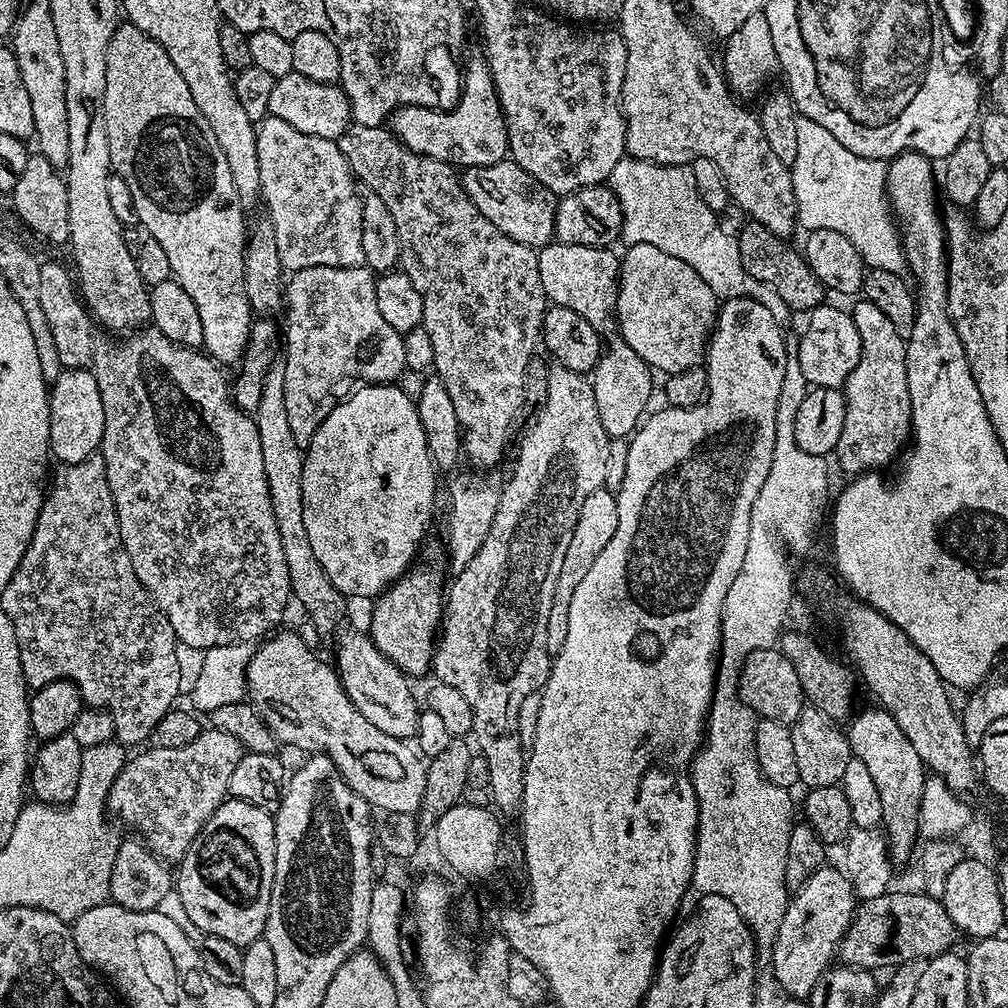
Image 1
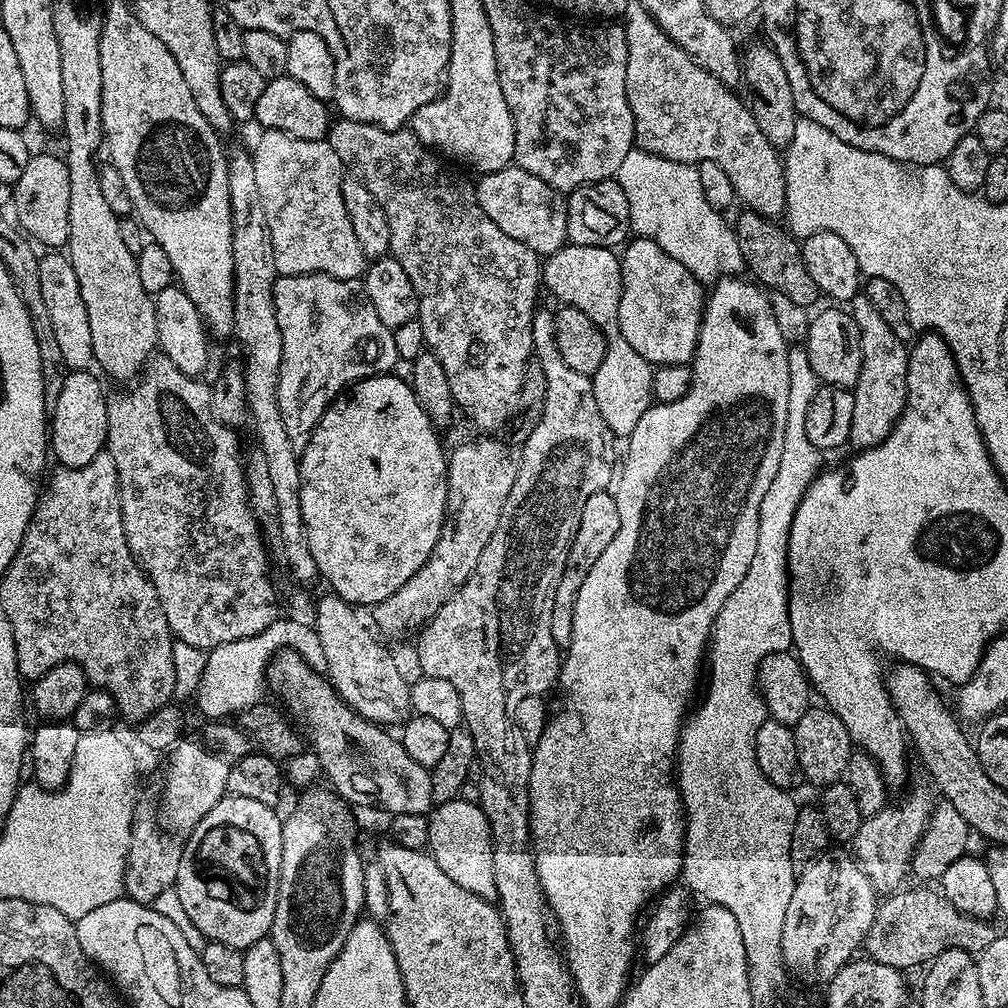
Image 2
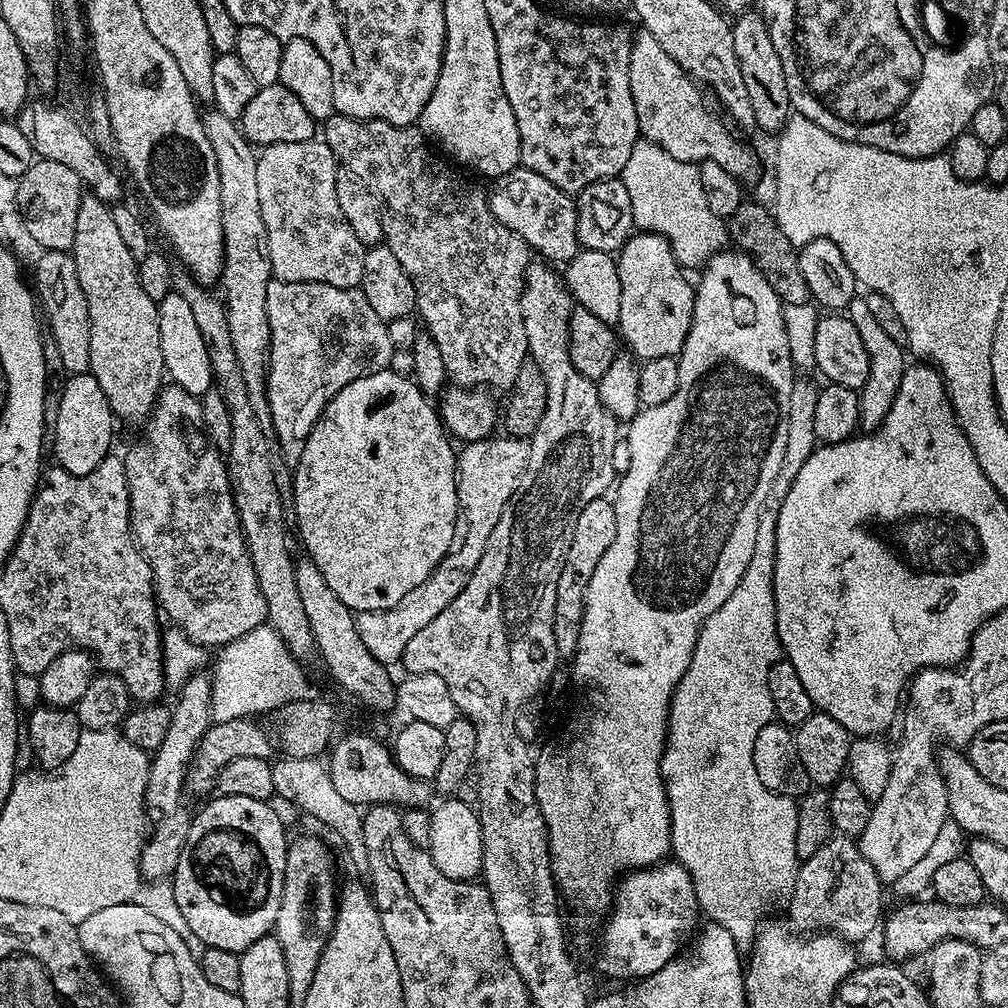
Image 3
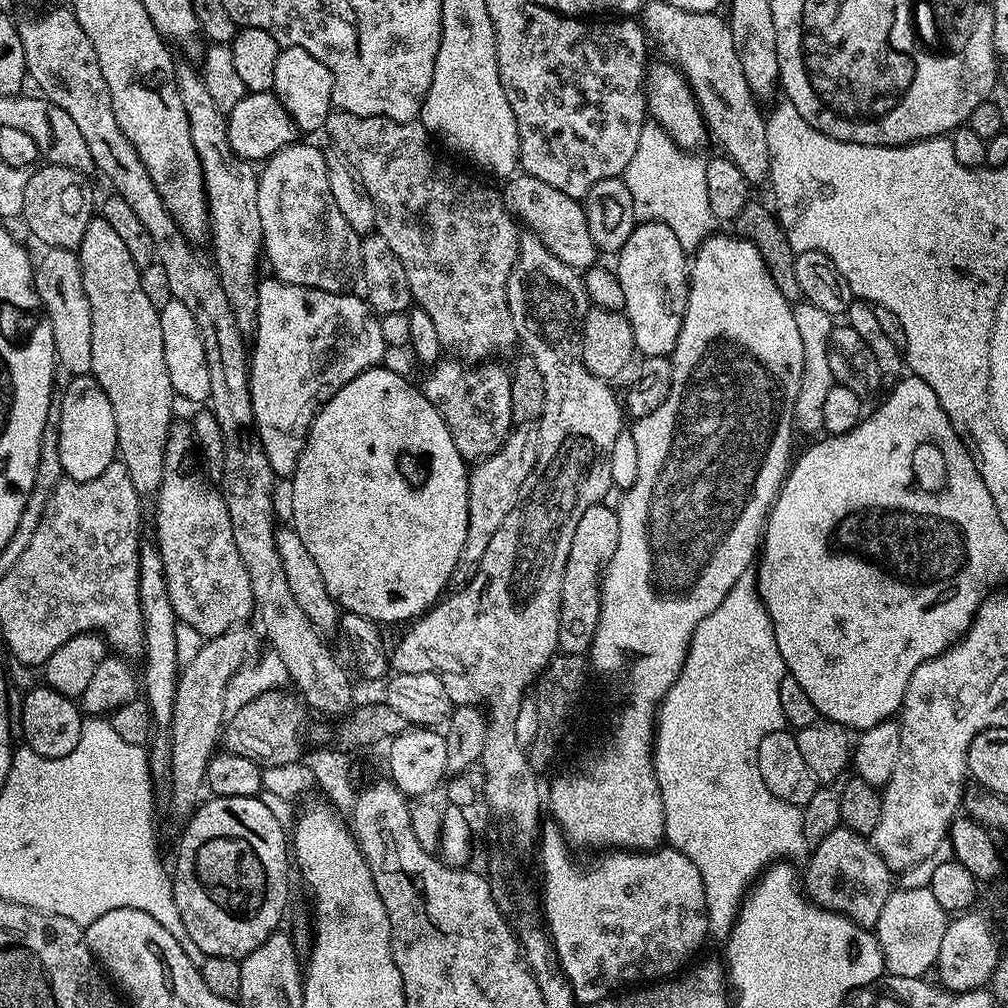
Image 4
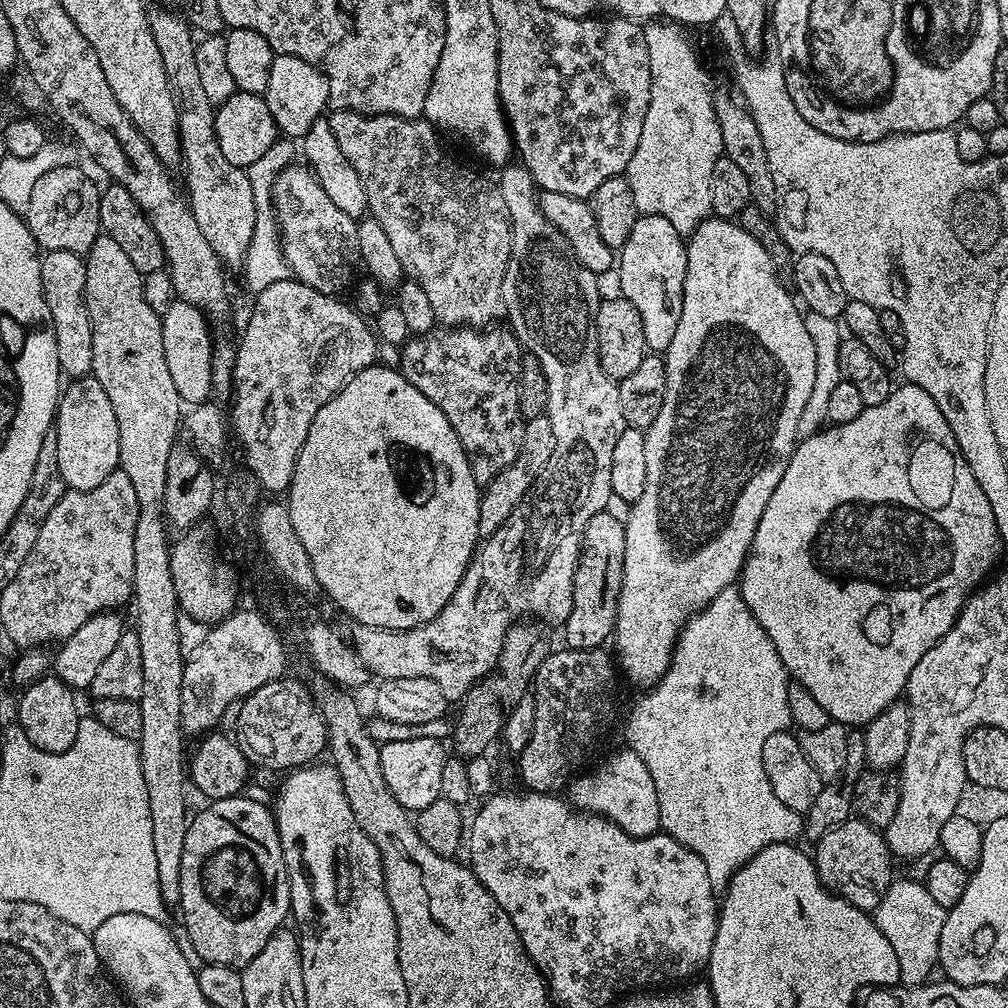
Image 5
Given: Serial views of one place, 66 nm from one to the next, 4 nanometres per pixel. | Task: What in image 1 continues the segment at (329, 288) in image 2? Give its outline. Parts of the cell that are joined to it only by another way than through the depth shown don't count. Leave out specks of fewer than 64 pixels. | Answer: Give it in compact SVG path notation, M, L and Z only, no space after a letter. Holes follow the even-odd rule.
M310 266L309 269L298 269L291 273L292 281L287 281L286 291L283 293L282 300L288 304L288 325L282 328L282 358L284 361L282 367L284 369L284 385L286 386L286 415L290 421L290 431L294 433L294 442L298 442L301 446L307 446L311 442L313 434L318 430L318 426L326 418L326 414L330 414L330 410L338 402L338 396L332 391L339 384L344 384L347 380L360 380L365 385L369 384L391 384L399 381L404 375L406 369L406 350L404 349L404 338L401 333L394 330L394 326L390 326L386 322L386 318L382 318L382 313L378 311L378 294L376 293L377 273L373 272L367 266L356 268L335 268L334 266Z

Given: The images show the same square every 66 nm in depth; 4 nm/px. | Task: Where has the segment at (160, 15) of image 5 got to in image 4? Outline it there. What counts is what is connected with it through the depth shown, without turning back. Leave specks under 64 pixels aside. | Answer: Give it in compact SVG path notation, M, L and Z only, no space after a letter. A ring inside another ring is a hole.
M183 62L176 65L176 85L180 90L180 97L182 98L182 106L186 110L186 118L190 122L190 138L194 138L194 150L198 150L198 158L202 162L202 170L204 171L204 189L208 195L208 223L210 225L210 241L212 240L212 252L210 251L211 259L216 266L216 273L220 275L222 282L222 290L226 290L226 298L230 301L230 310L234 310L234 314L238 318L238 326L246 334L251 333L256 326L256 315L258 314L258 298L260 290L260 281L262 273L260 273L260 260L262 264L262 253L264 252L264 234L262 230L262 220L258 214L258 172L249 161L244 160L240 156L234 154L234 150L230 146L230 138L228 137L228 117L222 110L218 110L218 106L214 106L214 102L210 98L210 93L206 90L203 78L200 77L199 71L195 67L191 68L188 64Z

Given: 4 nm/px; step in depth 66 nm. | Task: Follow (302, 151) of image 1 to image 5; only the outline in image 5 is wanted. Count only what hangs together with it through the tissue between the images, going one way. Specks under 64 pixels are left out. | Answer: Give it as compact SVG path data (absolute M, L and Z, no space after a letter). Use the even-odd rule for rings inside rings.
M298 165L284 168L272 187L272 203L284 257L295 279L320 293L338 296L344 288L353 285L356 268L358 272L358 222L330 201L310 168Z

